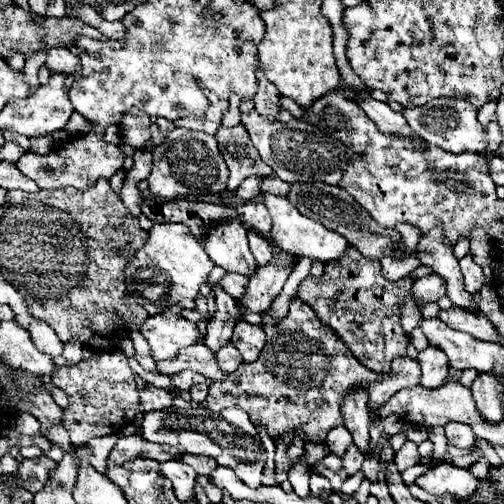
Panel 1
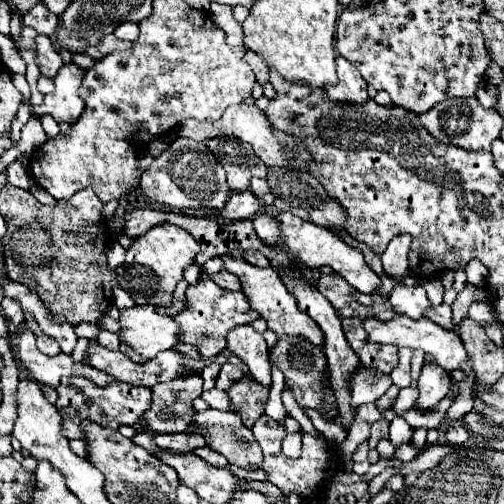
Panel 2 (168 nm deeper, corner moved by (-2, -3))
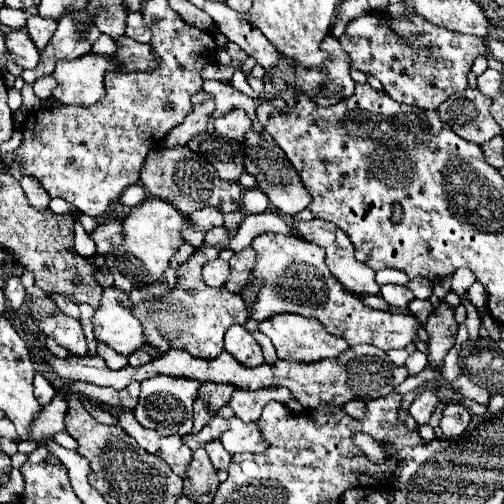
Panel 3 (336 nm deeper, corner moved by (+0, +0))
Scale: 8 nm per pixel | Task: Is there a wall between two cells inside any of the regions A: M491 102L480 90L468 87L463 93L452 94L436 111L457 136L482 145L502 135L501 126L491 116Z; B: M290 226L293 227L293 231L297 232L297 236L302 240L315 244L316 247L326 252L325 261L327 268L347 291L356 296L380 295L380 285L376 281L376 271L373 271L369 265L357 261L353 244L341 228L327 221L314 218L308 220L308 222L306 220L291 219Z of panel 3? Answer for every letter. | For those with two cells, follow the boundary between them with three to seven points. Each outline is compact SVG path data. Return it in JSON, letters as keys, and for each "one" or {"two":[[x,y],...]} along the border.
{"A":"one","B":"one"}

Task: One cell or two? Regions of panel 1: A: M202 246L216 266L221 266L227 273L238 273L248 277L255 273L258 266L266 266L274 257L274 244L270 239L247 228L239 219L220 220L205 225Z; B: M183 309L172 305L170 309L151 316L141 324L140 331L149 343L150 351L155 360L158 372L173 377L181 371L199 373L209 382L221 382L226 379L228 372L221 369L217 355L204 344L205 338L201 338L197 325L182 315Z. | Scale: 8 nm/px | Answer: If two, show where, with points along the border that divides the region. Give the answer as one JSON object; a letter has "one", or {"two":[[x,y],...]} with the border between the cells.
{"A":{"two":[[249,229],[246,232],[247,244],[258,265]]},"B":{"two":[[203,341],[183,347],[172,359],[156,363]]}}

